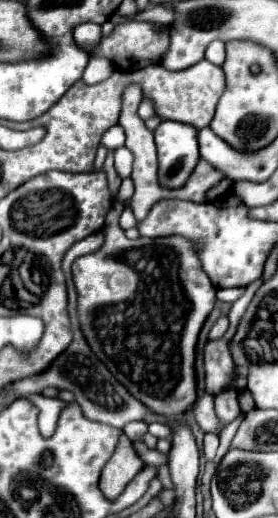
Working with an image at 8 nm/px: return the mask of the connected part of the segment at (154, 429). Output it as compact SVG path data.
M149 423L149 433L153 437L157 437L157 439L171 439L169 435L173 433L173 429L167 427L167 425L163 425L163 423Z

